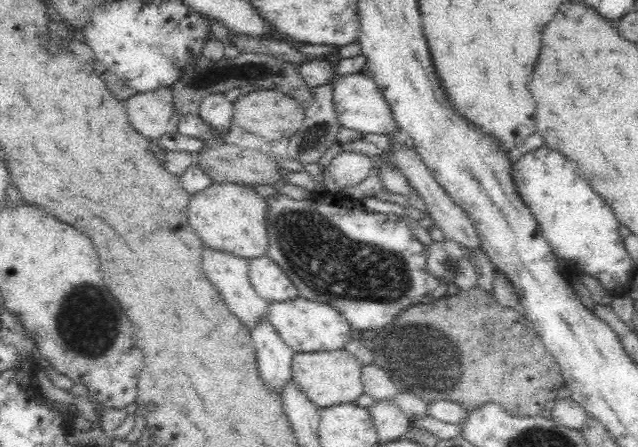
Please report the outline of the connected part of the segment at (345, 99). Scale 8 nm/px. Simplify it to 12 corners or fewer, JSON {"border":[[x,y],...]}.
{"border":[[366,71],[339,76],[340,126],[388,134],[399,126]]}

